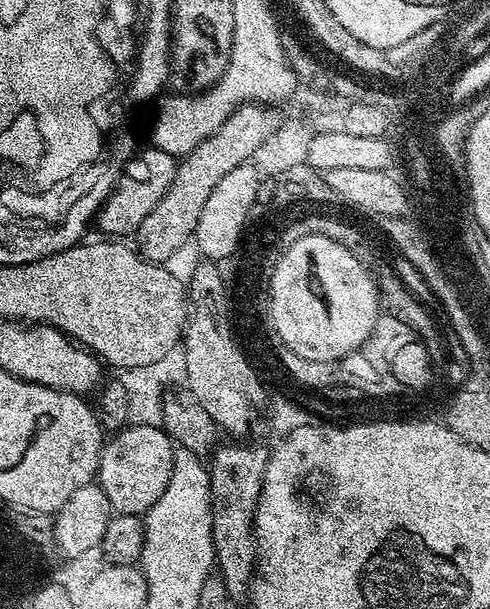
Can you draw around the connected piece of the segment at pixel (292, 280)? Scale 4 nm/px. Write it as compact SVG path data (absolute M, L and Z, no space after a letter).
M311 233L295 243L274 267L270 283L273 329L279 333L283 343L304 359L339 361L365 342L371 331L377 328L379 314L378 282L374 274L365 270L366 262L356 253L345 249L339 242Z

